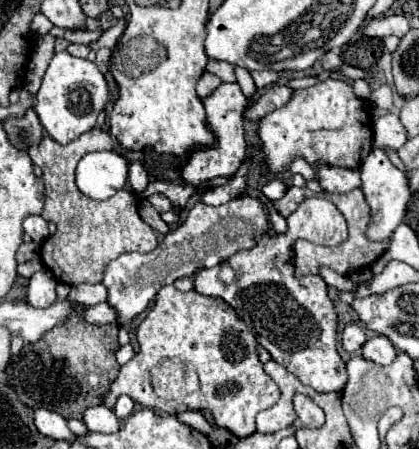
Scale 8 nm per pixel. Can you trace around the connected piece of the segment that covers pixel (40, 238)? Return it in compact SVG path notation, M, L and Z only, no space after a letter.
M29 215L29 217L25 217L25 221L23 221L23 231L25 231L37 245L41 245L41 243L47 239L47 235L49 235L49 231L47 231L47 221L45 221L41 215Z

